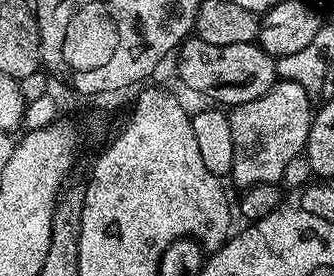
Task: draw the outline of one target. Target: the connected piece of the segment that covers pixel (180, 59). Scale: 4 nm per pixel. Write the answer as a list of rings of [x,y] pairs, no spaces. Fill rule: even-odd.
[[[196,35],[181,42],[176,50],[177,77],[193,93],[210,97],[221,107],[251,103],[279,79],[276,60],[257,43],[203,43]]]

